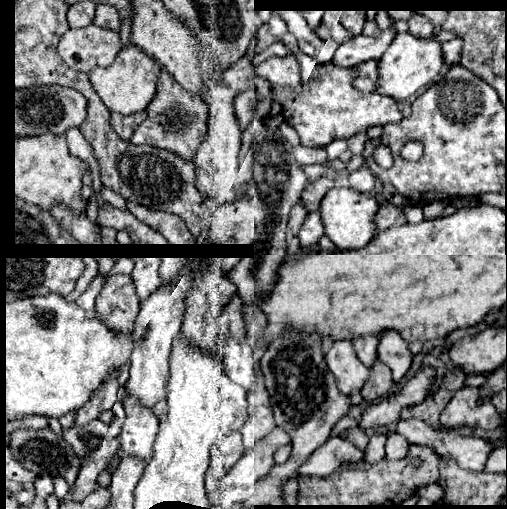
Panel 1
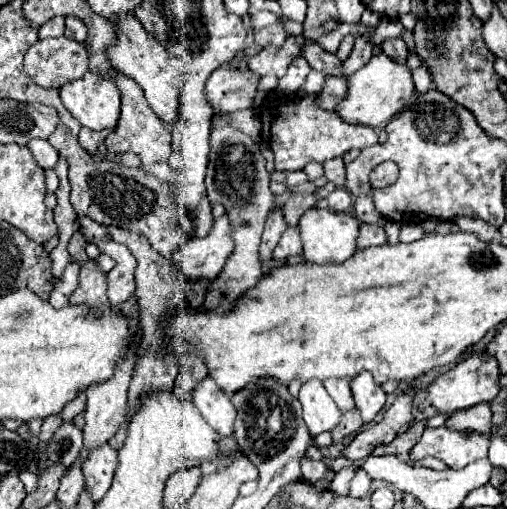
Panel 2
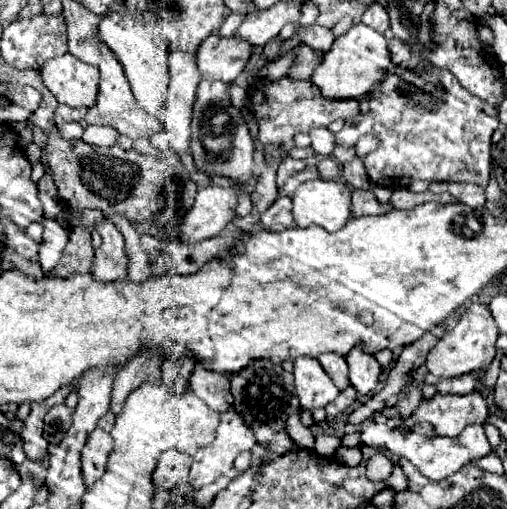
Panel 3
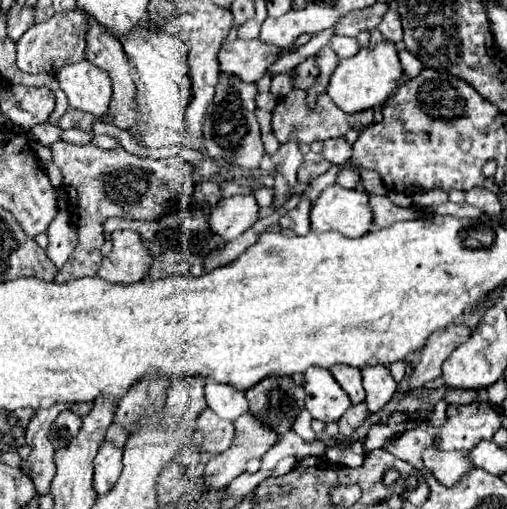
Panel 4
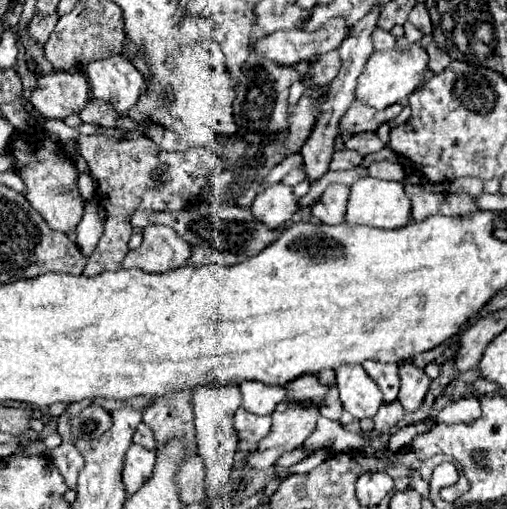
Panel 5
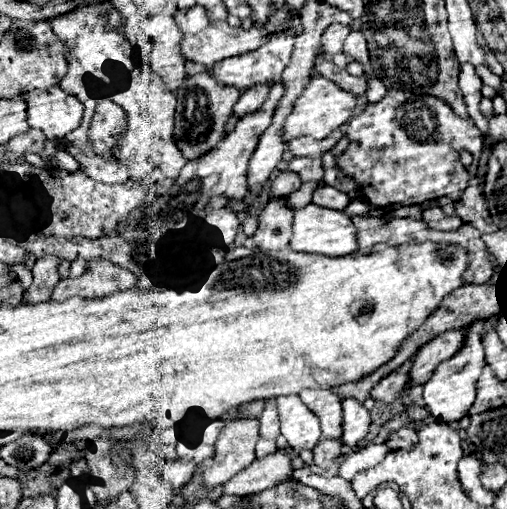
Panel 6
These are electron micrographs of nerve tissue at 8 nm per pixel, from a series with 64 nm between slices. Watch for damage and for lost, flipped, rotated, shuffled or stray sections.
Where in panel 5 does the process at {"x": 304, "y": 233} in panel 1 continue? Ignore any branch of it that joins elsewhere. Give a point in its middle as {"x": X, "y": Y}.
{"x": 331, "y": 209}

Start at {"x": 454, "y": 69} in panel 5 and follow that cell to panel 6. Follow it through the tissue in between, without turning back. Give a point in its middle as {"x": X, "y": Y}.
{"x": 407, "y": 150}

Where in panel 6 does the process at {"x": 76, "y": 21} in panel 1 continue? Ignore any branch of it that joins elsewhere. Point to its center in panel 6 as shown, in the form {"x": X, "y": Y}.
{"x": 4, "y": 24}

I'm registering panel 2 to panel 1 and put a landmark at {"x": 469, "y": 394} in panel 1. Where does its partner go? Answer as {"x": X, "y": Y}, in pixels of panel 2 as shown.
{"x": 438, "y": 431}

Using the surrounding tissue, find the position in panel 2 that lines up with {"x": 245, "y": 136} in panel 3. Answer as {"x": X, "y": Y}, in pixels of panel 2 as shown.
{"x": 260, "y": 164}

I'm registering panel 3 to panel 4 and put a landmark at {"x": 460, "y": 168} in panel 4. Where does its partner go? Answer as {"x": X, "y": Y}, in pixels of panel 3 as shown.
{"x": 446, "y": 160}

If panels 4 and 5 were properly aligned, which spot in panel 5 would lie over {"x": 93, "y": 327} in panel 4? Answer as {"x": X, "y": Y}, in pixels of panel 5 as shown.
{"x": 125, "y": 320}

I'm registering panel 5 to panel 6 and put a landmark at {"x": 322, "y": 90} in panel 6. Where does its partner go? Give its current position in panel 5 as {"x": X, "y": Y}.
{"x": 384, "y": 63}

